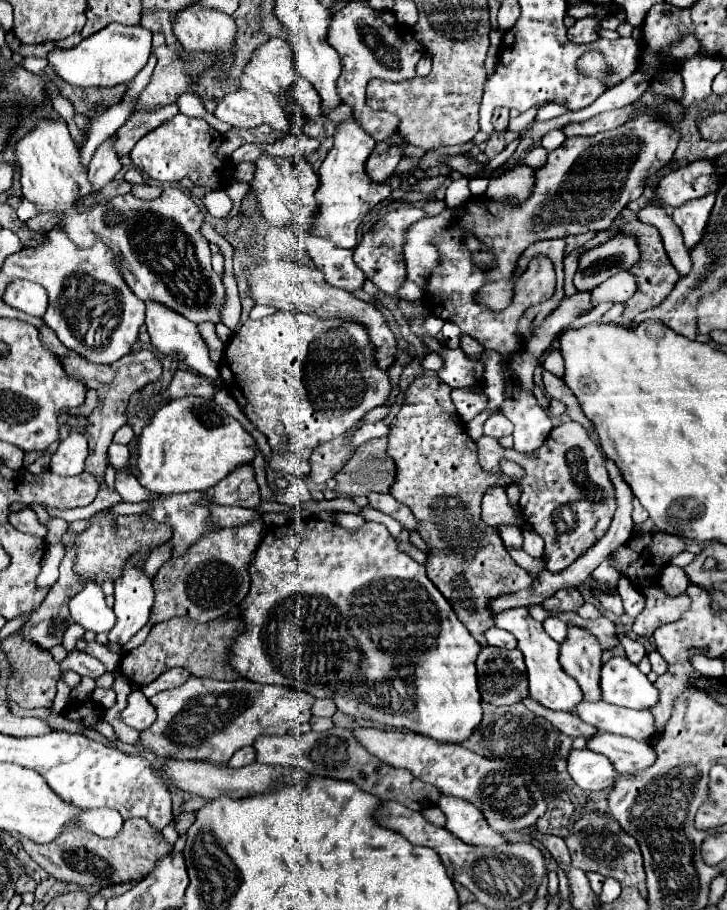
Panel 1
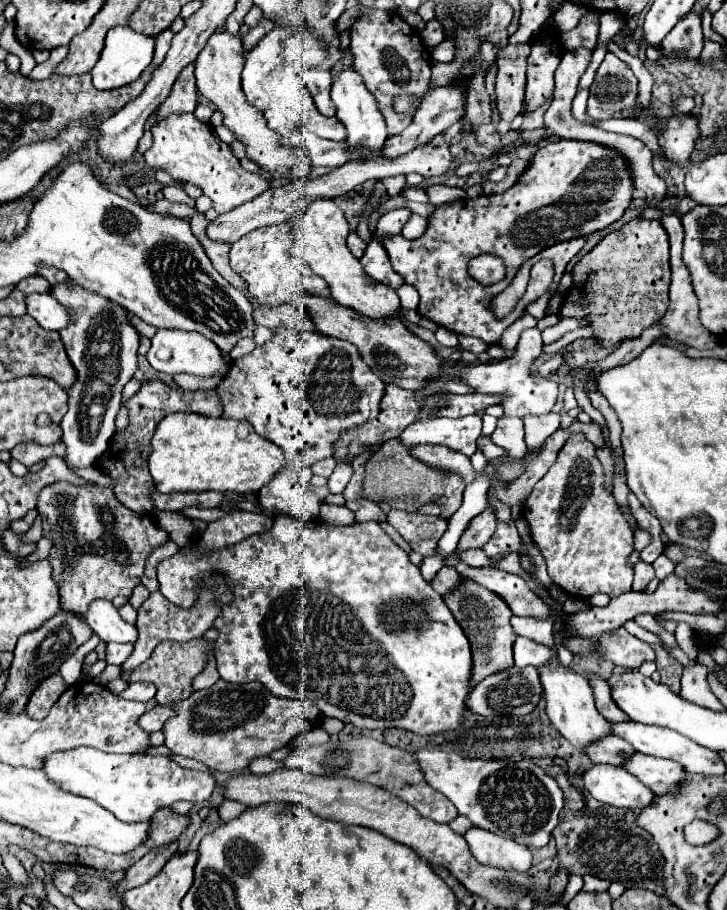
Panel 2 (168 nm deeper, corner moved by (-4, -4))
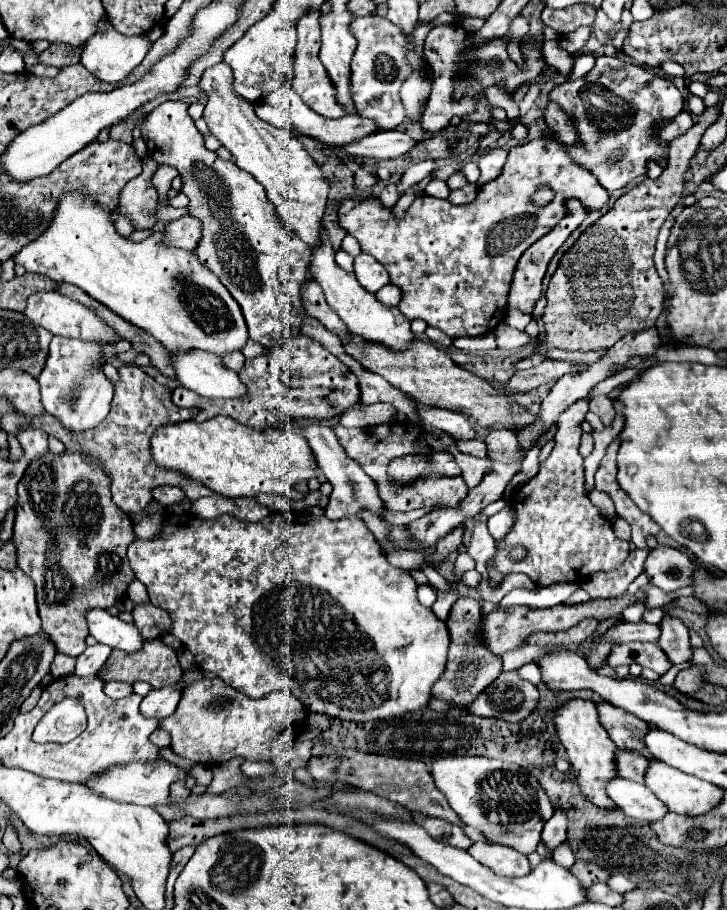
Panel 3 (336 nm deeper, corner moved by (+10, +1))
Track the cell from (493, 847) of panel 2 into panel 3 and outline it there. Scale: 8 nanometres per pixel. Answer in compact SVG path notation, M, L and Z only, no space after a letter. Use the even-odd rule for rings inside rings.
M475 842L469 848L469 854L499 876L517 878L517 876L527 876L531 872L529 860L519 852L513 852L513 848L505 848L503 844Z

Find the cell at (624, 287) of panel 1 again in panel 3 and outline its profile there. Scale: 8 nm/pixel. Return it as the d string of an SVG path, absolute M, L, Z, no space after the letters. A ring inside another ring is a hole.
M505 322L501 324L501 328L495 330L495 336L497 336L497 348L501 348L501 350L515 350L515 348L521 348L531 342L529 334L519 332Z

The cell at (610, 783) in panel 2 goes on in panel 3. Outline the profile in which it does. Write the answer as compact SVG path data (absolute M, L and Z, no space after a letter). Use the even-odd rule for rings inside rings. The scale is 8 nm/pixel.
M617 778L607 784L607 794L627 816L645 824L657 822L669 812L667 806L645 784Z

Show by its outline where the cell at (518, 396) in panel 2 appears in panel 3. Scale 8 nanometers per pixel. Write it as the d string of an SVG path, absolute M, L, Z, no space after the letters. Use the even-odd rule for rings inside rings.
M509 310L505 322L507 322L509 326L517 328L517 330L525 330L525 326L531 322L531 316L529 316L529 314L523 314L523 312L519 312L519 310Z

